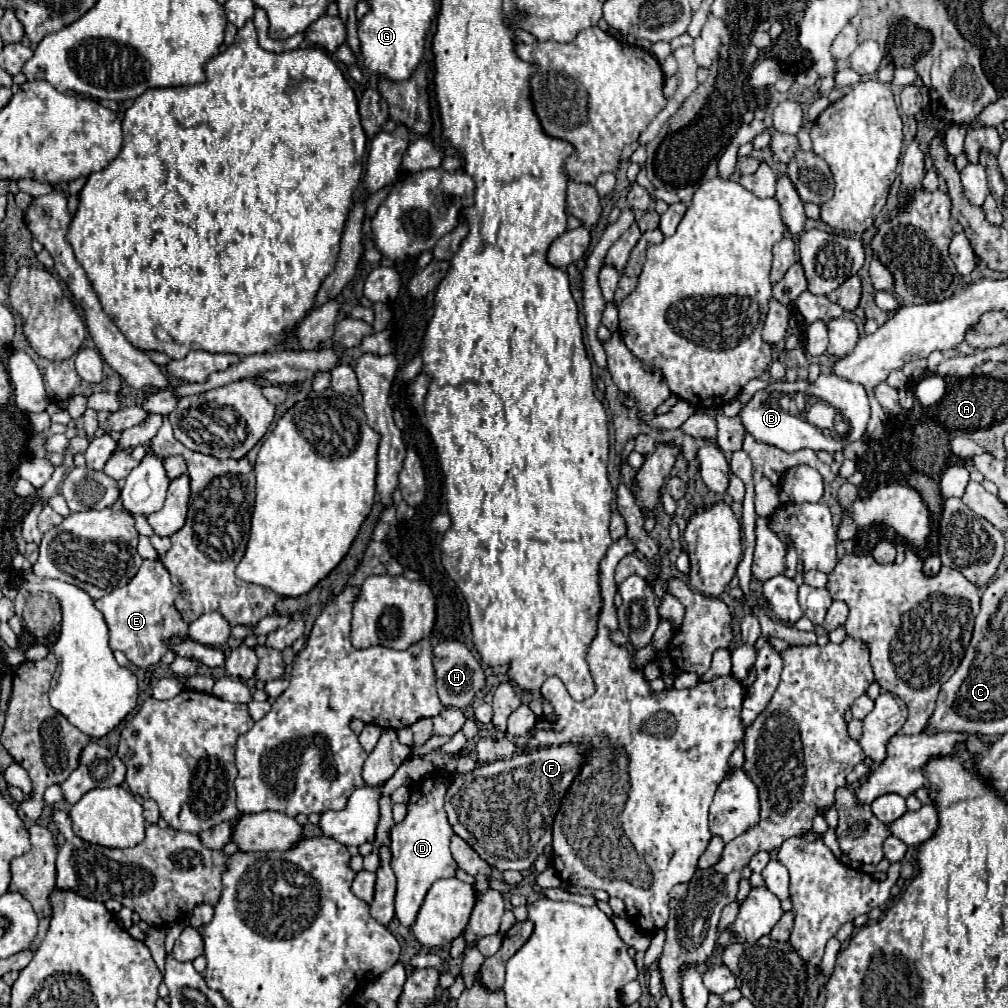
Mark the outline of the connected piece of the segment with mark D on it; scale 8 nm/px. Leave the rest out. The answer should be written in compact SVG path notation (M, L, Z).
M432 776L420 780L420 784L410 786L408 814L404 822L396 824L390 832L390 866L396 874L396 918L402 926L412 926L416 922L418 910L424 902L428 888L440 878L452 878L456 872L456 862L450 854L452 828L444 812L444 796L448 788L448 776Z

